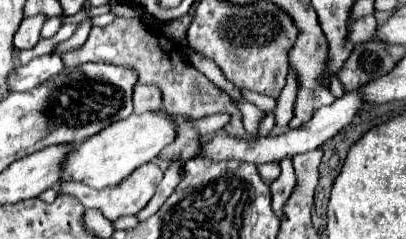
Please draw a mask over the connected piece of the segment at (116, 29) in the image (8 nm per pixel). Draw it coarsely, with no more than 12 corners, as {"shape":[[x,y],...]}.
{"shape":[[136,18],[92,28],[62,62],[134,68],[162,88],[168,112],[228,112],[224,130],[244,136],[240,110],[178,44]]}

